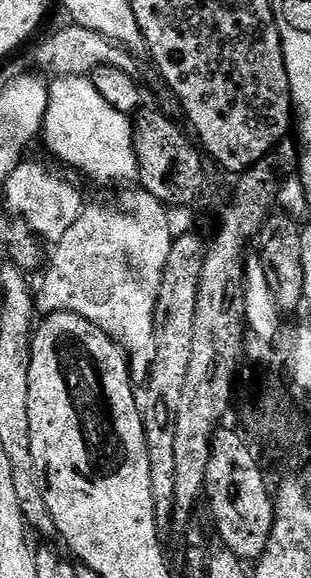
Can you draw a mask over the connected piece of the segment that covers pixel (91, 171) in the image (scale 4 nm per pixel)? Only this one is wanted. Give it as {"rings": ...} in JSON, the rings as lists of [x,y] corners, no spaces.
{"rings":[[[54,77],[49,82],[49,107],[45,113],[45,124],[43,127],[43,139],[49,145],[49,150],[61,162],[66,162],[69,166],[74,166],[77,170],[82,170],[89,178],[94,178],[97,182],[125,182],[121,184],[129,184],[129,182],[138,177],[137,173],[137,157],[135,156],[135,148],[133,147],[133,122],[130,115],[119,112],[115,108],[111,108],[111,104],[107,104],[107,100],[103,100],[103,96],[99,96],[99,92],[95,92],[92,81],[88,77],[84,78],[62,78]]]}

